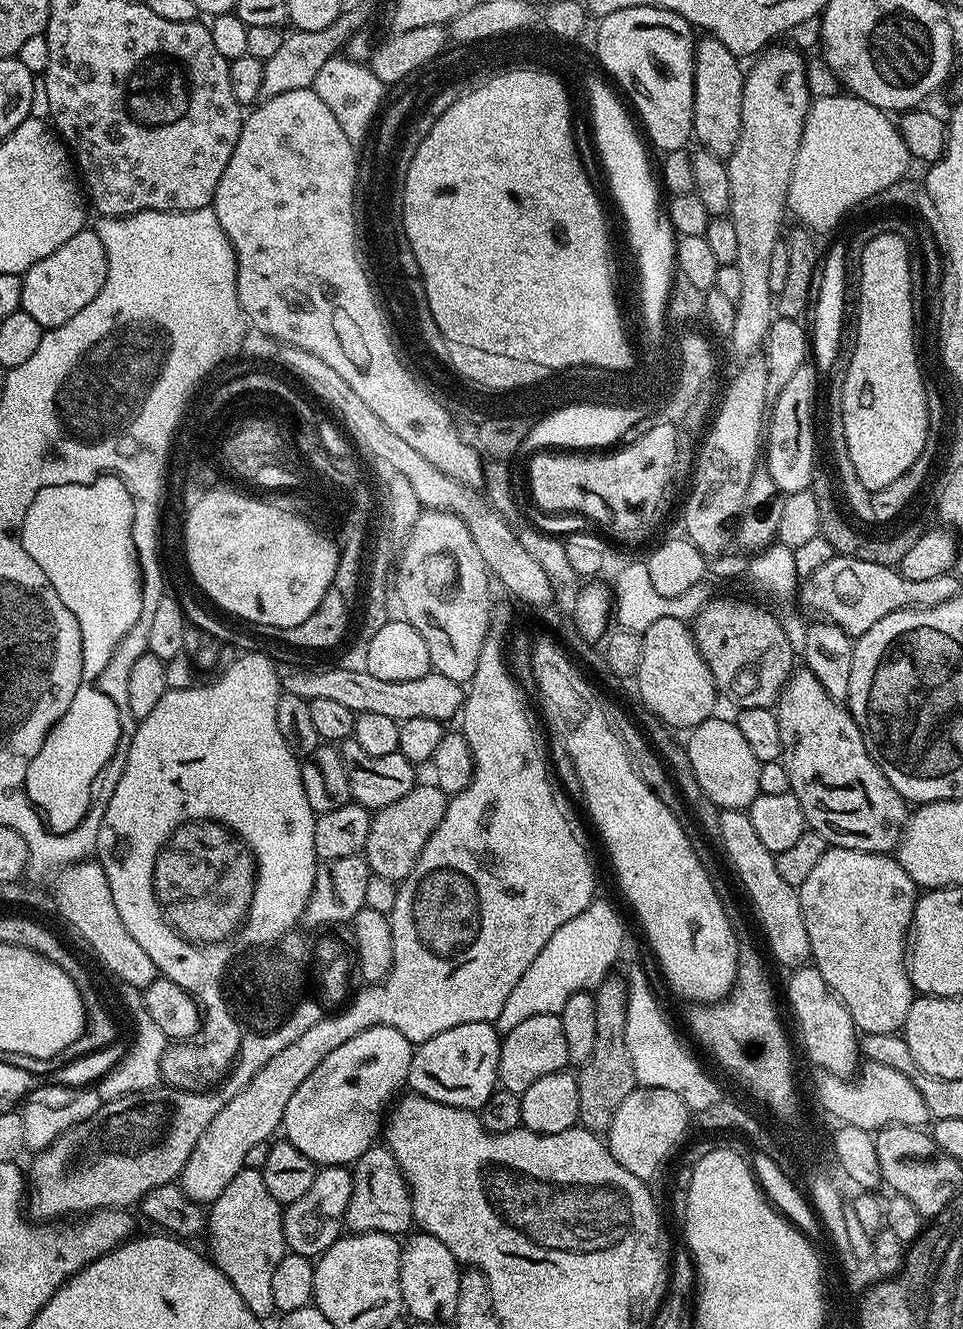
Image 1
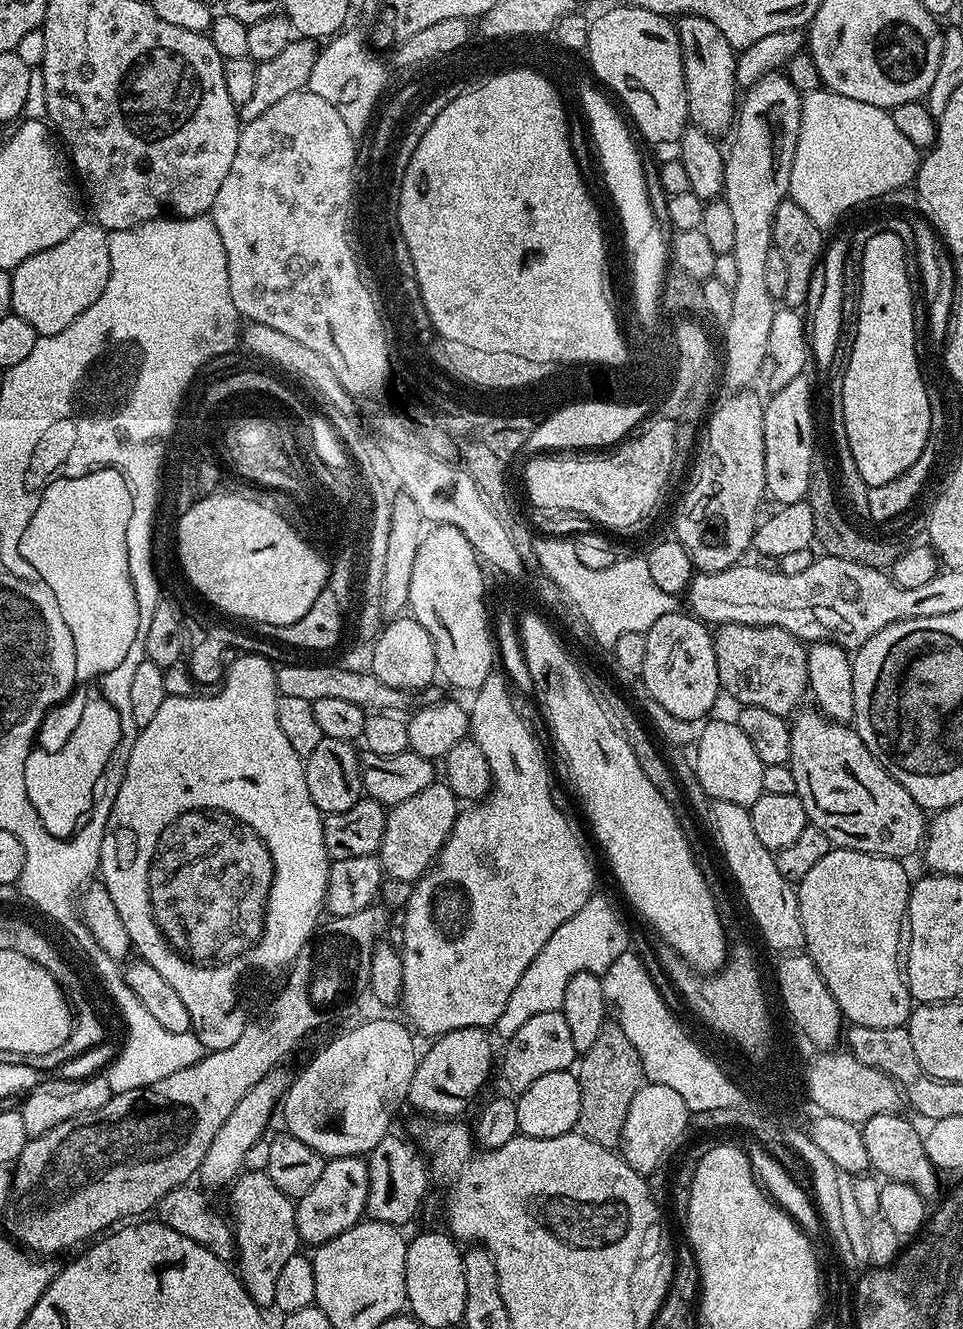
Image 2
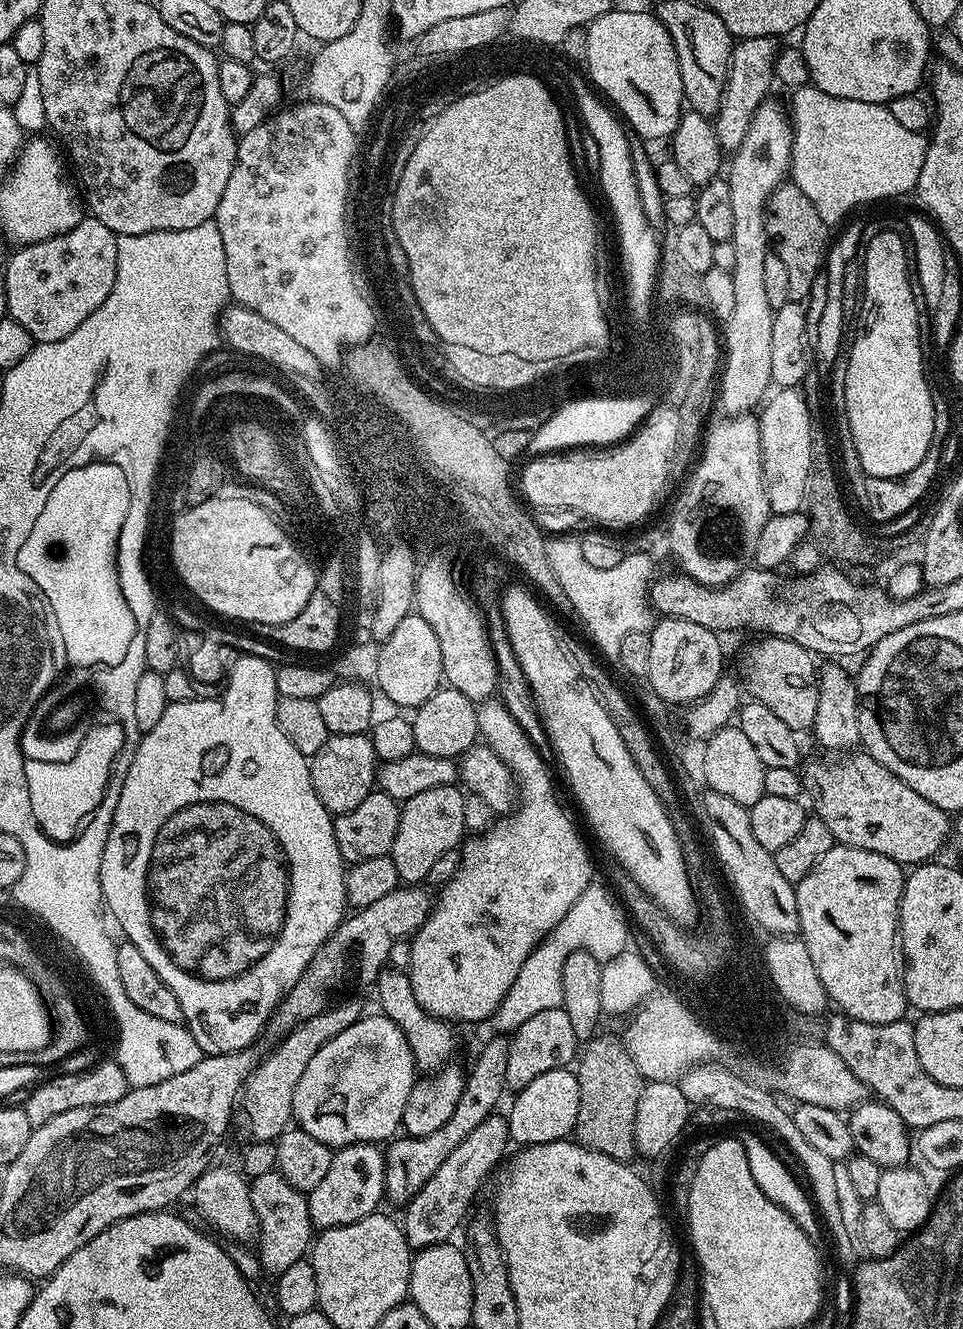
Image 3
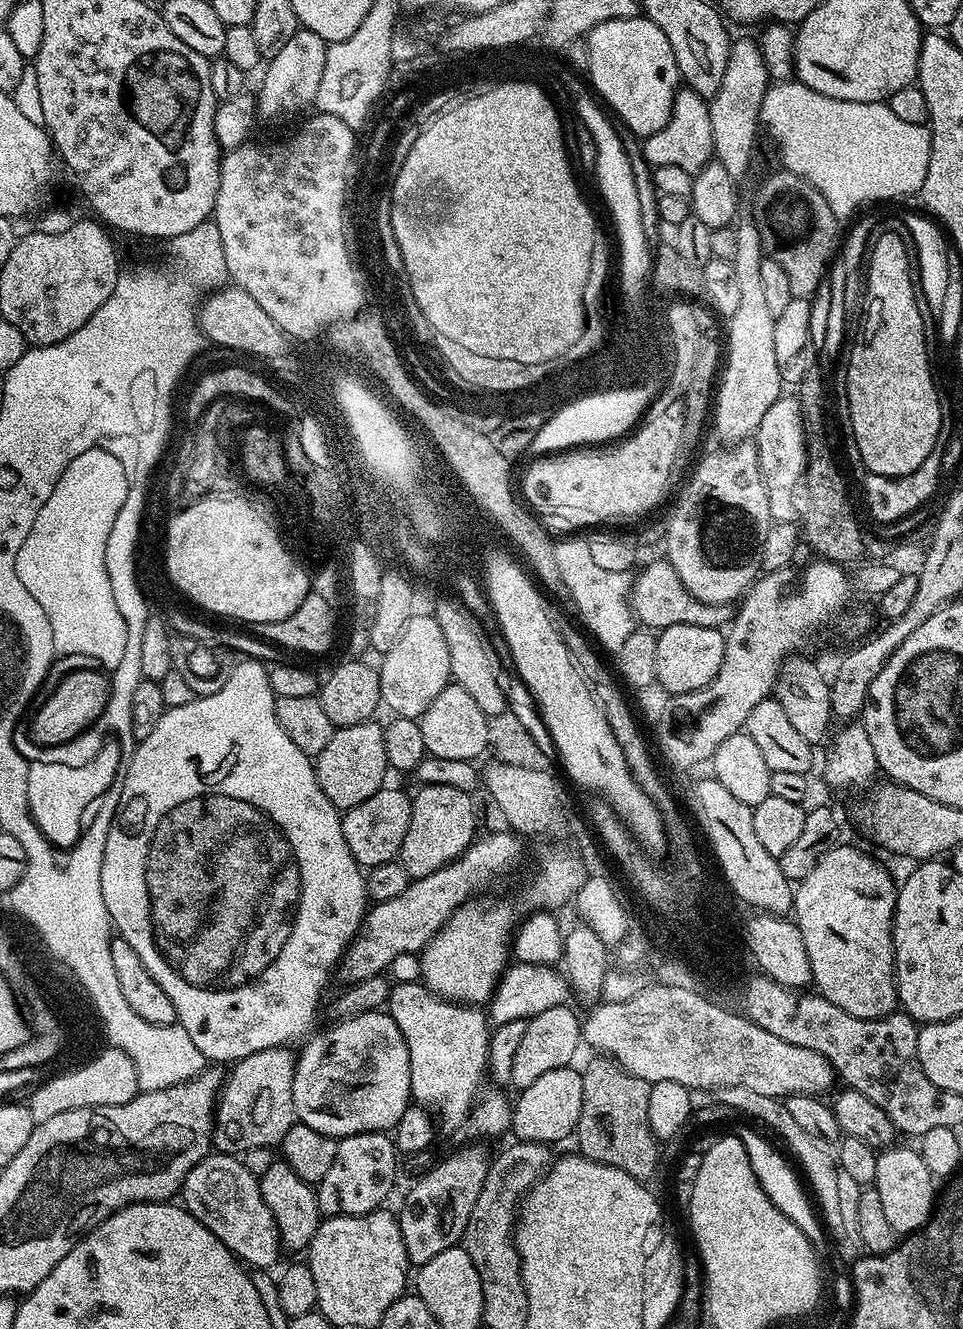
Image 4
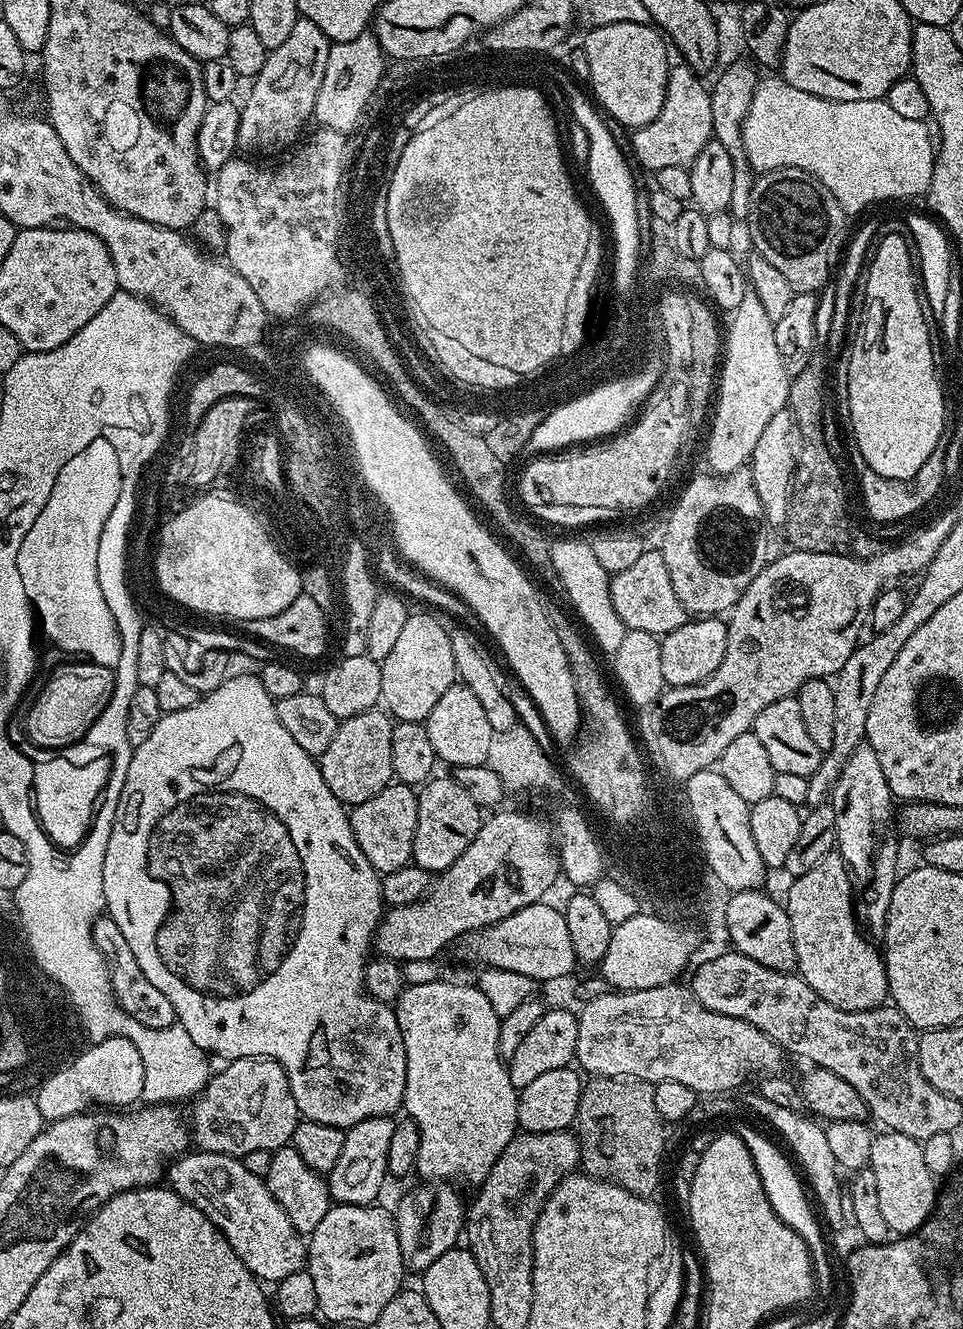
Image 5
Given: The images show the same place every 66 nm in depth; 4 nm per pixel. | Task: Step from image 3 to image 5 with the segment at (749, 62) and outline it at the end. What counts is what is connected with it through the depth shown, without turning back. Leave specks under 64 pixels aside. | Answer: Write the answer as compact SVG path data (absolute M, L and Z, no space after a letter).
M739 60L730 66L725 67L718 80L711 85L711 110L713 111L712 135L713 139L722 143L722 146L730 154L732 163L734 164L733 175L733 193L730 197L730 212L733 220L744 222L748 219L750 192L753 190L753 182L755 173L749 166L748 160L745 158L744 143L742 142L741 126L744 125L746 114L749 113L750 102L753 101L754 90L758 83L758 76L755 76L753 70L745 61Z

